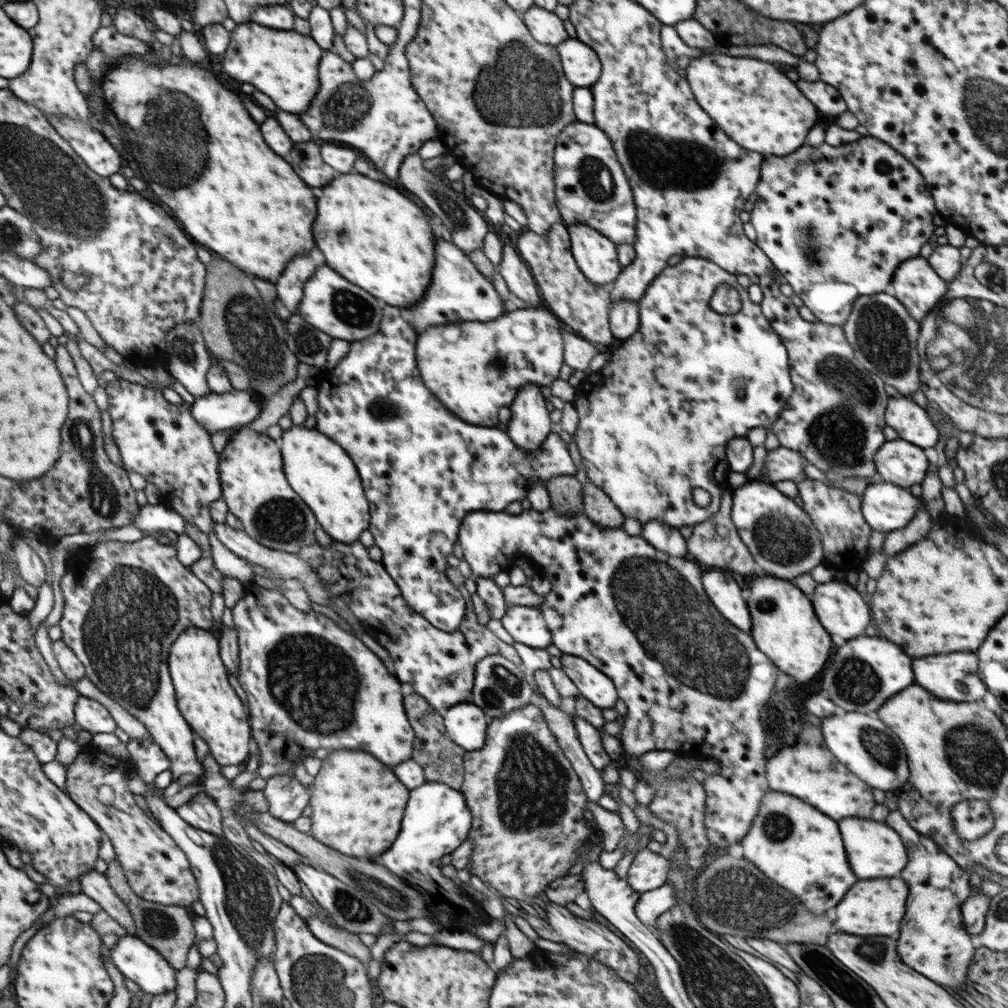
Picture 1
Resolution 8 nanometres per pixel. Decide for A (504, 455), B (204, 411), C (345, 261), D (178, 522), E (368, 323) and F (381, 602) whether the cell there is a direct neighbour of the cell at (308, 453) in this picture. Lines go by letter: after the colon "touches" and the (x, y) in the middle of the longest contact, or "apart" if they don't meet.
A: touches (356, 470)
B: apart
C: apart
D: apart
E: apart
F: touches (345, 543)

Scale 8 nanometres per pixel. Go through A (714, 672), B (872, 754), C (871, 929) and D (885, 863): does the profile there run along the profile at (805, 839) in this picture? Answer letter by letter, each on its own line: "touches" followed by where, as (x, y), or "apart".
A: touches (755, 817)
B: apart
C: touches (846, 893)
D: touches (845, 852)

